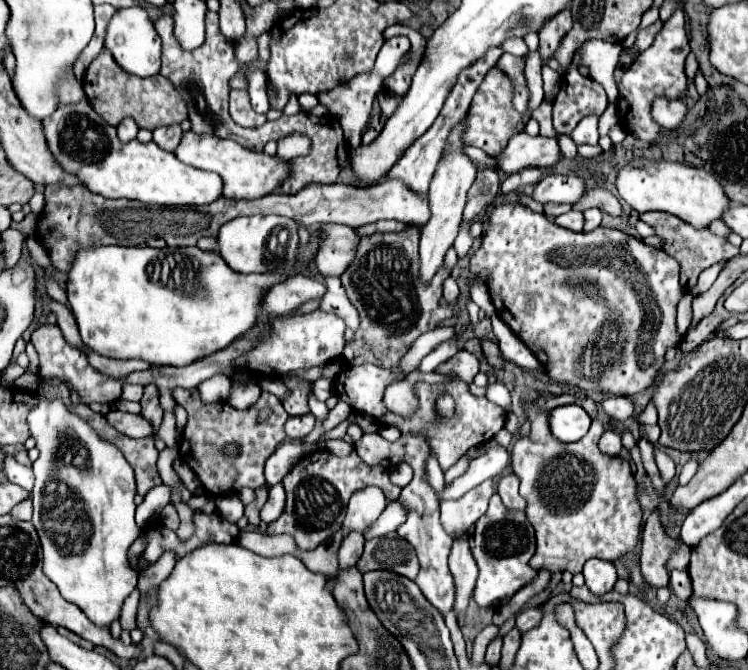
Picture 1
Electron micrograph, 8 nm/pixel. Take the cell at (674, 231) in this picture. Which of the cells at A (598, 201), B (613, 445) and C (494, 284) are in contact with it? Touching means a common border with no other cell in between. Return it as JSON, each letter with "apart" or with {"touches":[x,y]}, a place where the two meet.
{"A":"apart","B":"apart","C":{"touches":[678,265]}}

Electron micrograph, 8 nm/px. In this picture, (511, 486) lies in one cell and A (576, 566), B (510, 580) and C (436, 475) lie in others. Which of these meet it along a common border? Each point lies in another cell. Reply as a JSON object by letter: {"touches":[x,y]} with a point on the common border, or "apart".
{"A":{"touches":[518,488]},"B":{"touches":[505,505]},"C":"apart"}

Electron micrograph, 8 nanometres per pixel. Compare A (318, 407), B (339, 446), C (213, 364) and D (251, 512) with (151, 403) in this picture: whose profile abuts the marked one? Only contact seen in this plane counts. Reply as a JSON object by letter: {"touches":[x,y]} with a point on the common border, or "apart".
{"A":"apart","B":"apart","C":{"touches":[158,396]},"D":"apart"}

